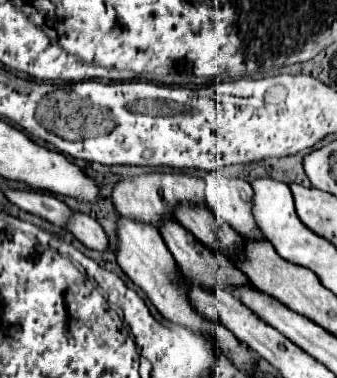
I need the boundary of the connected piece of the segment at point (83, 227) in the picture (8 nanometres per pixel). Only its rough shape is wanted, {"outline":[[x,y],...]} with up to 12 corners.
{"outline":[[73,212],[69,232],[87,248],[105,252],[109,238],[87,214]]}

